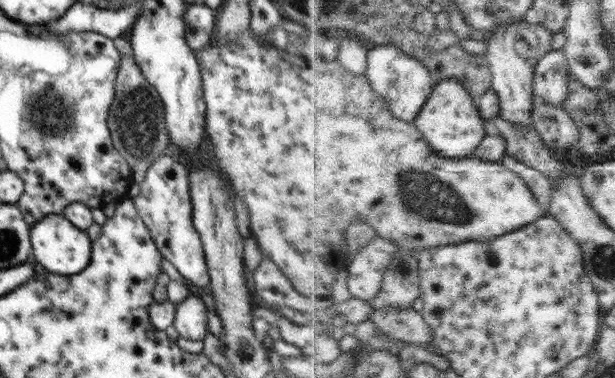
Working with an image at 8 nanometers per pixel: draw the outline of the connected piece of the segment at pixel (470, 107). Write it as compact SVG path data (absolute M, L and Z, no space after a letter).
M444 80L437 84L428 106L415 122L433 148L448 158L472 157L488 135L486 119L482 116L472 92L458 80Z

